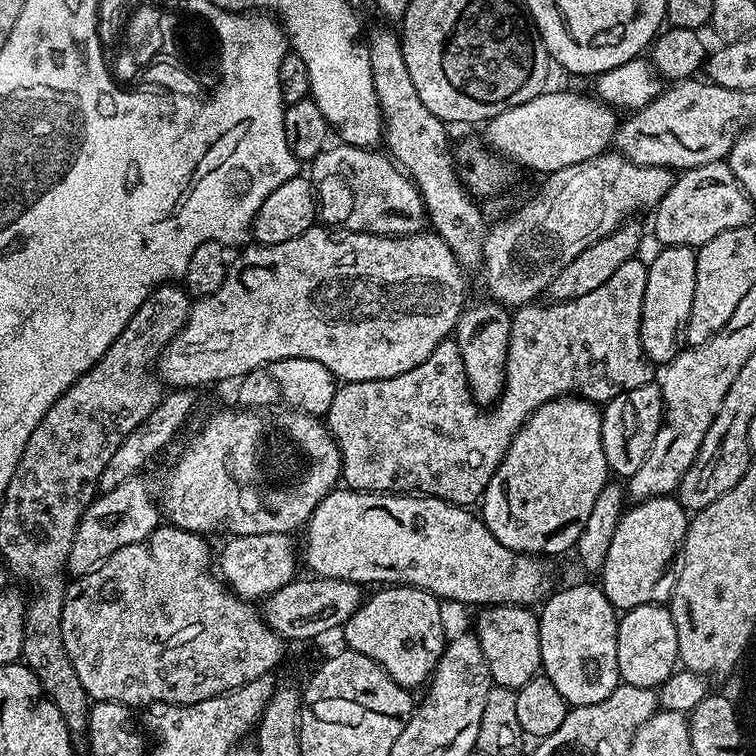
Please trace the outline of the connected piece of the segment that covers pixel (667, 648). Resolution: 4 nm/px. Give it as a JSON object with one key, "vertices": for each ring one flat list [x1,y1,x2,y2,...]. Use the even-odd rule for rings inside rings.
{"vertices":[[643,604,627,609,619,617,618,670,623,683,630,686,659,689,673,672,677,671,678,630,674,630,674,618,664,604]]}

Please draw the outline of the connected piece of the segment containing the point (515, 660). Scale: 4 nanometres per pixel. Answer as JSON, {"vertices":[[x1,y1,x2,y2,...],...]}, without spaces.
{"vertices":[[498,604,479,609,474,635,482,646,486,666,490,666,492,683,498,688,513,690,526,686,530,678,541,671,542,642,540,641,540,618,531,607,519,604]]}

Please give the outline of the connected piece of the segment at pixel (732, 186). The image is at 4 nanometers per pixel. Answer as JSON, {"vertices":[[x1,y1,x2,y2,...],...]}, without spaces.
{"vertices":[[724,160,703,164,697,168,685,168,673,179,672,188,654,209,652,232,657,245,683,244,693,250,701,248,710,238,734,226,746,226,754,219,754,201,742,190,738,178]]}

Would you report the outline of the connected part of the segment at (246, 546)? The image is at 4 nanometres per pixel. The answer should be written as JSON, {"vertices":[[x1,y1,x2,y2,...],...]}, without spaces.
{"vertices":[[287,532,232,536,229,544,220,552,219,579,243,600,256,602,261,598,267,598,274,590,297,579,298,544,292,539,293,537]]}

